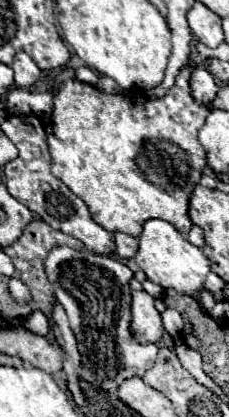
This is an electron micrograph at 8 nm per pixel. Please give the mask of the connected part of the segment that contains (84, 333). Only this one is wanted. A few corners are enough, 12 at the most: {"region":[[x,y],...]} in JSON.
{"region":[[55,248],[47,278],[67,310],[81,378],[105,392],[143,376],[155,344],[129,332],[133,272]]}

